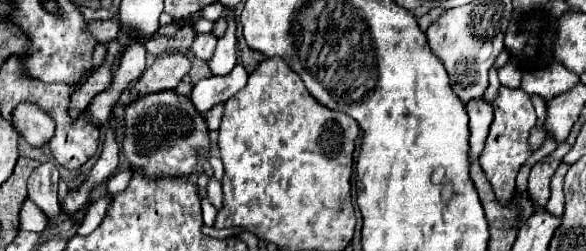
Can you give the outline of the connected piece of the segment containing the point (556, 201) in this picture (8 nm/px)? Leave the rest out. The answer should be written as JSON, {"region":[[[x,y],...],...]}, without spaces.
{"region":[[[559,164],[557,172],[553,174],[553,180],[551,180],[551,198],[547,202],[547,210],[551,210],[555,216],[561,216],[563,214],[563,206],[565,206],[565,196],[563,196],[563,178],[567,174],[569,166],[567,164]]]}

